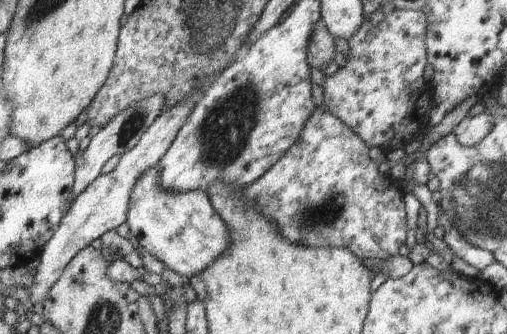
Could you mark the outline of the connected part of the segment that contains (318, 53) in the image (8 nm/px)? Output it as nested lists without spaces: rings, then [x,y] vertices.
[[[319,20],[311,28],[306,45],[307,61],[310,67],[321,69],[333,60],[335,55],[335,39],[329,33],[323,21]]]

